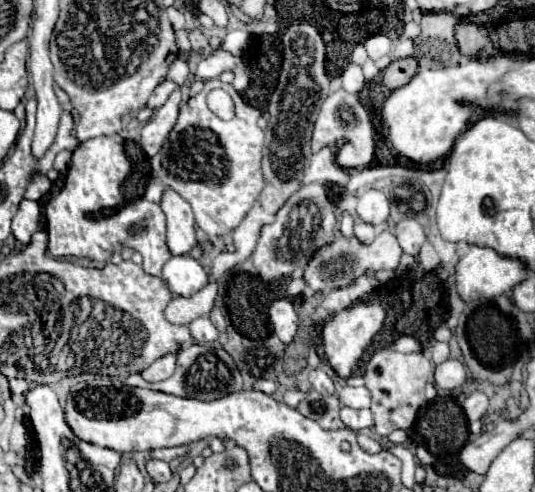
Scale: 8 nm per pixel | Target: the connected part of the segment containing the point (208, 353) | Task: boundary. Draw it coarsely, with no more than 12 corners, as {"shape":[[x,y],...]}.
{"shape":[[193,344],[163,382],[131,374],[127,384],[199,398],[239,392],[241,374],[225,350]]}

